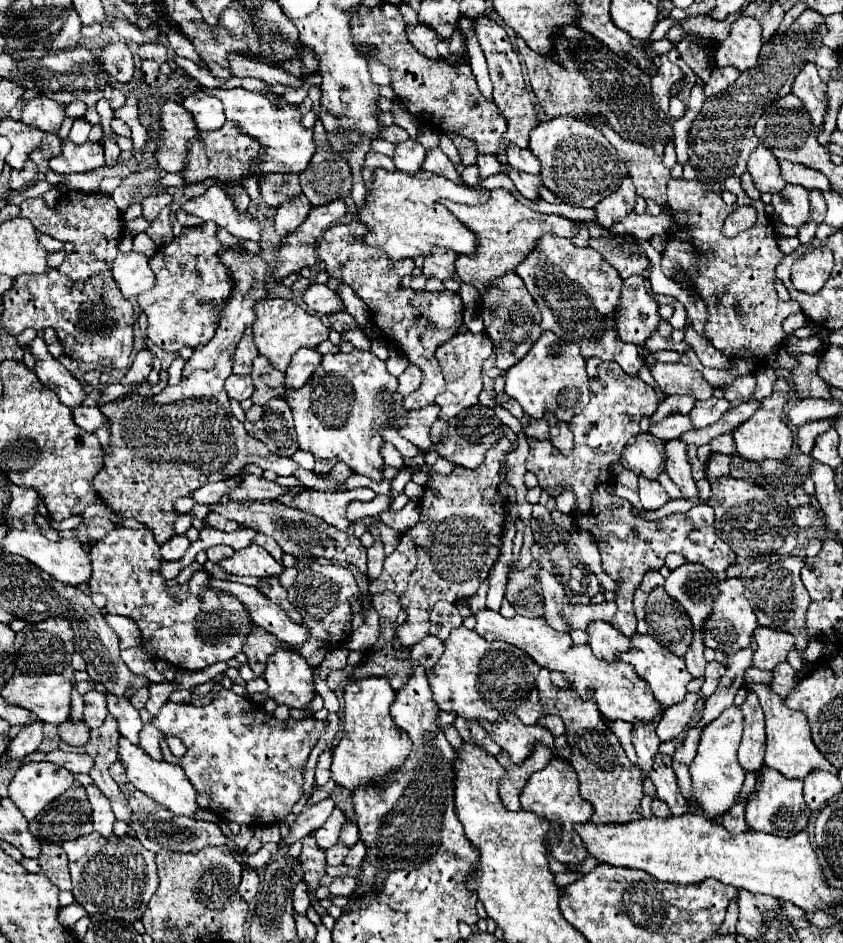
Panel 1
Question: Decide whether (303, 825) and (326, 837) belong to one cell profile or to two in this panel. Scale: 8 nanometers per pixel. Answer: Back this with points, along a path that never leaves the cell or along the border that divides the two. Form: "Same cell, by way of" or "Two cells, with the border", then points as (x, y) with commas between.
Two cells, with the border (313, 832), (323, 826), (325, 820), (329, 818), (337, 807)

